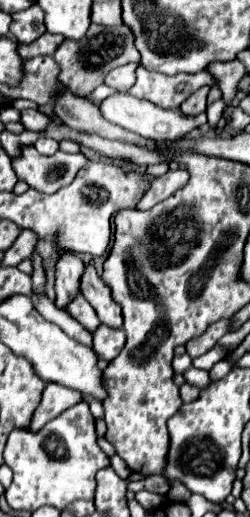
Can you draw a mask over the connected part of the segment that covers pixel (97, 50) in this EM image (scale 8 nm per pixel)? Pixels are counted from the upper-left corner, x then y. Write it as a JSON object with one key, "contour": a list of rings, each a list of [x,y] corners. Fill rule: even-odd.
{"contour":[[[92,23],[88,33],[80,41],[64,41],[56,53],[54,53],[56,63],[60,65],[60,83],[72,91],[78,97],[88,97],[94,87],[98,87],[106,73],[118,65],[126,63],[138,63],[140,61],[140,51],[134,45],[132,29],[128,25],[120,25],[116,29],[108,29],[104,25]]]}

